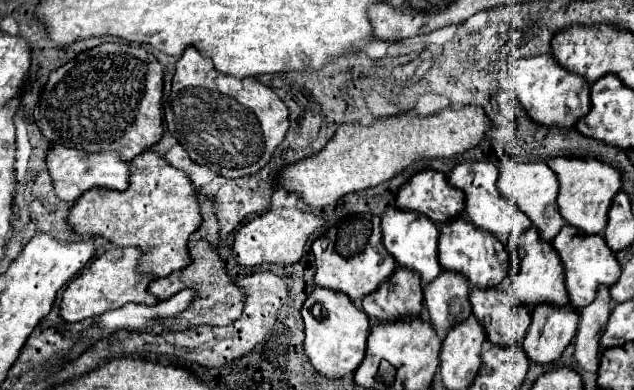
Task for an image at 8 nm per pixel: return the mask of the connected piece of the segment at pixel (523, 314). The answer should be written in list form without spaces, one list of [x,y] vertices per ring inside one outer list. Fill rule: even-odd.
[[[478,288],[470,290],[470,304],[472,312],[486,330],[486,336],[492,344],[506,344],[514,346],[520,338],[524,338],[530,326],[530,312],[518,304],[518,314],[514,308],[506,306],[500,296],[498,288],[490,288],[490,292],[478,292]]]

